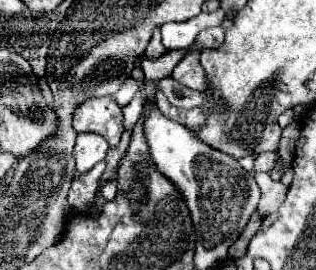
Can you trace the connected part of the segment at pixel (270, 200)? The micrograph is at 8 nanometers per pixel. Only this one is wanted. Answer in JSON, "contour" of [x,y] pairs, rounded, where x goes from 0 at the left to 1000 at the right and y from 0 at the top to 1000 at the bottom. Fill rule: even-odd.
{"contour":[[[813,637],[807,644],[807,667],[820,681],[820,704],[826,704],[826,748],[820,748],[820,793],[826,800],[845,800],[858,785],[870,785],[902,726],[908,726],[908,689],[889,681],[889,674],[864,674],[851,644],[832,644],[832,637]]]}

